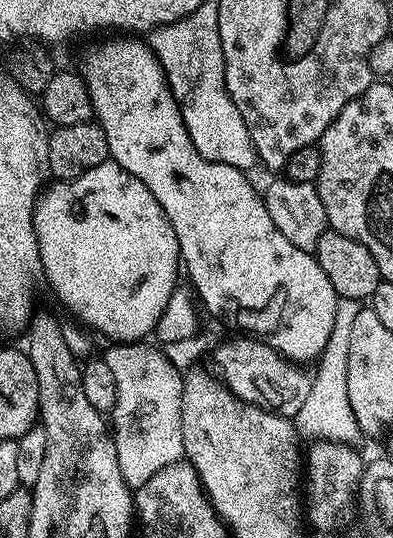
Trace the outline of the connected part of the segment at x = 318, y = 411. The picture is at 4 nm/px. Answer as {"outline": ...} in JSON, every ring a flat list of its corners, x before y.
{"outline":[[340,299,337,303,333,335,329,335,329,343,323,349,322,357,318,358,319,370,310,378,309,395,293,418,300,438,340,441,353,446,360,444,361,434,357,415,353,415,353,407,349,405,349,330,353,328,353,319,357,319,360,308,360,302,353,299]]}

